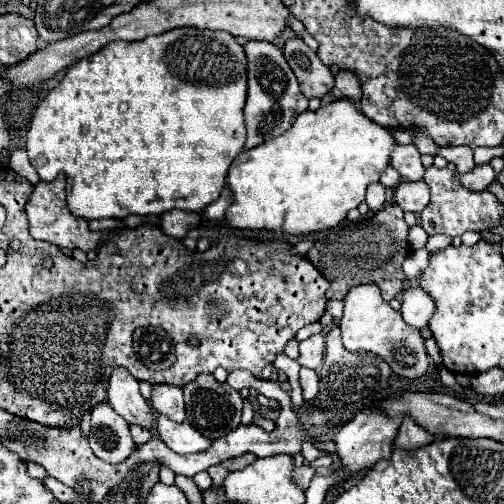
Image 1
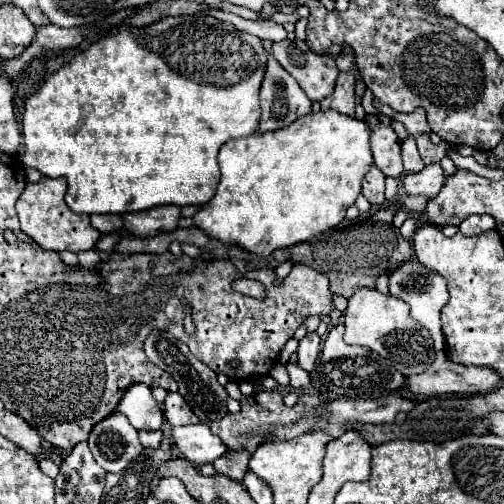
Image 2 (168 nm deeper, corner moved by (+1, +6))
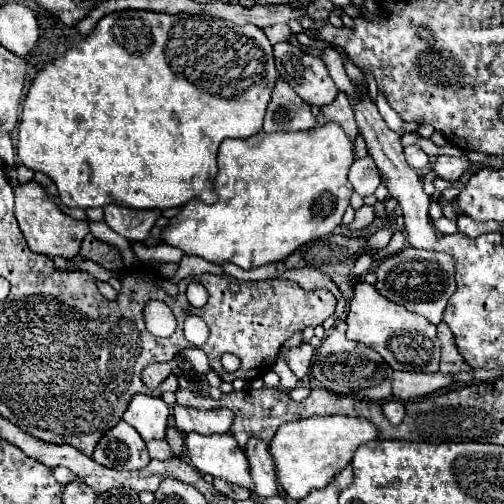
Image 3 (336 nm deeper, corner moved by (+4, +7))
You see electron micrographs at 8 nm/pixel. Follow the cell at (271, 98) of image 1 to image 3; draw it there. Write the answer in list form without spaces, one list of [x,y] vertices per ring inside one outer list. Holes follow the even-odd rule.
[[[277,81],[273,89],[273,99],[267,107],[265,115],[265,133],[279,133],[279,131],[309,131],[317,127],[311,109],[301,97],[285,83]]]

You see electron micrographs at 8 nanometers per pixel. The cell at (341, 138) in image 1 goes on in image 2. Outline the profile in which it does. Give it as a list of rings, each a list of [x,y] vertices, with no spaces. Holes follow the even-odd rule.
[[[320,110],[268,134],[254,132],[248,138],[228,140],[218,154],[221,178],[216,196],[194,216],[196,226],[224,244],[238,244],[260,256],[270,256],[276,248],[306,242],[334,228],[346,216],[346,208],[356,202],[362,190],[362,178],[374,164],[370,134],[370,126],[358,118],[338,114],[336,110]]]

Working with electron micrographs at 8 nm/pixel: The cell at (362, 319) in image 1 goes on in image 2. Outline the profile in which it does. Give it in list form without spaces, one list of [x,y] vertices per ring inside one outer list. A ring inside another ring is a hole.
[[[360,288],[348,300],[342,322],[346,326],[344,342],[374,350],[382,358],[390,360],[392,366],[406,378],[424,372],[434,360],[434,342],[430,332],[410,318],[408,304],[404,304],[400,298],[394,298],[390,294],[384,296],[378,290]]]

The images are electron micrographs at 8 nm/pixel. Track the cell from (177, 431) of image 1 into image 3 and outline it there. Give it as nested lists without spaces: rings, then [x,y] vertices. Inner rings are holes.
[[[185,435],[187,455],[197,467],[199,473],[209,473],[213,477],[221,477],[227,483],[235,483],[253,491],[253,479],[249,479],[249,463],[247,453],[239,449],[233,435]]]

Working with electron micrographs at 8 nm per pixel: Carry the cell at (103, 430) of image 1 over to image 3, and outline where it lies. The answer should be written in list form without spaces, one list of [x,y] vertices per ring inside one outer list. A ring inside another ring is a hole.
[[[119,421],[99,441],[93,459],[109,469],[121,469],[121,471],[137,471],[151,461],[145,441],[125,421]]]

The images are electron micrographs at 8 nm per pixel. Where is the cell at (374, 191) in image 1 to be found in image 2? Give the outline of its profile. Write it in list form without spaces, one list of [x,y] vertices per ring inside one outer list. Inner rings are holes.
[[[372,166],[368,170],[368,174],[364,176],[364,182],[362,182],[362,194],[366,196],[366,200],[370,204],[384,204],[386,198],[384,198],[384,174]]]

